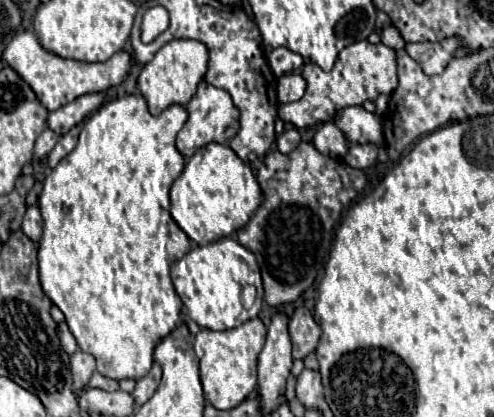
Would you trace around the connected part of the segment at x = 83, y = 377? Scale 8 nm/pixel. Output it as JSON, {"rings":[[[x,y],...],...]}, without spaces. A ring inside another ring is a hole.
{"rings":[[[77,351],[71,355],[71,373],[73,373],[73,391],[79,393],[87,387],[91,375],[95,371],[95,359],[89,353]]]}

